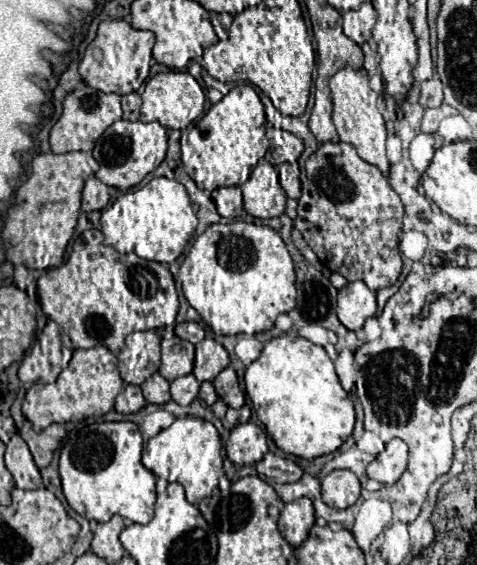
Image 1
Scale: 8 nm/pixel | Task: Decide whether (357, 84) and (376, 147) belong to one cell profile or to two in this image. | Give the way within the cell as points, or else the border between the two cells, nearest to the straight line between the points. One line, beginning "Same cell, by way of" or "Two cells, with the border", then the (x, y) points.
Same cell, by way of (358, 113), (373, 130), (379, 138)

